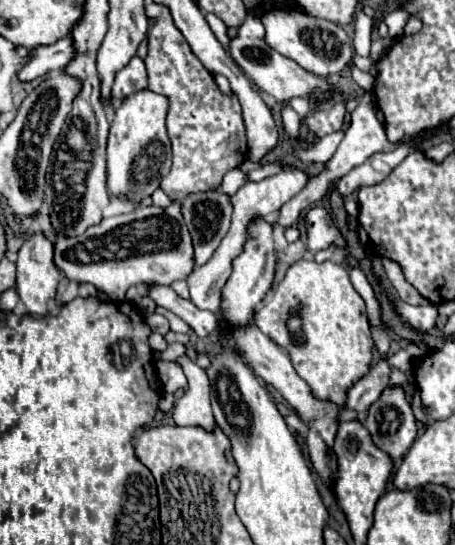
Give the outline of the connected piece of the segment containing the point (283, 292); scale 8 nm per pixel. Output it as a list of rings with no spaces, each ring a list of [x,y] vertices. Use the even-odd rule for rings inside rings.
[[[313,260],[295,262],[287,270],[283,282],[271,294],[271,300],[263,300],[263,306],[257,306],[253,322],[273,342],[285,346],[297,374],[321,400],[345,404],[347,390],[371,368],[375,342],[371,338],[365,304],[363,298],[355,292],[349,270],[343,264],[335,264],[331,260],[321,264]],[[299,302],[303,304],[303,332],[307,336],[307,342],[301,346],[291,342],[291,336],[283,324],[287,310]]]

